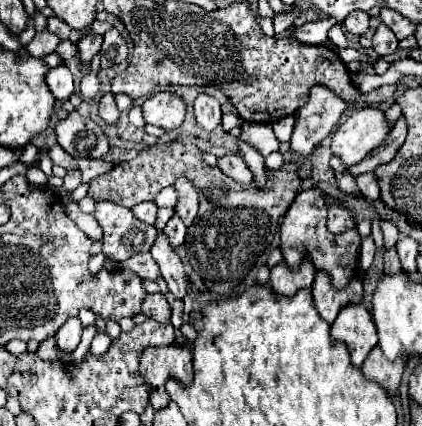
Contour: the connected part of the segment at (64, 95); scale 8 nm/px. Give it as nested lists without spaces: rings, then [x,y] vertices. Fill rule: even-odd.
[[[57,66],[57,68],[51,68],[47,72],[47,86],[51,90],[51,94],[57,98],[57,100],[67,100],[71,98],[71,94],[75,92],[75,86],[73,86],[73,76],[69,72],[67,66]]]

